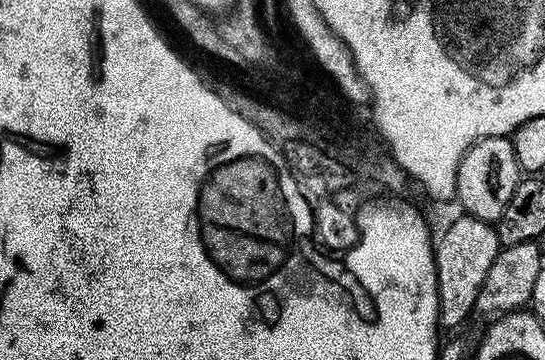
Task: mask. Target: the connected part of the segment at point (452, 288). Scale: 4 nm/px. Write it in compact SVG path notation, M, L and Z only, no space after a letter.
M460 215L457 221L448 225L448 230L441 235L440 241L435 242L436 254L436 278L438 279L438 299L440 300L440 325L443 328L456 329L468 316L473 316L476 308L476 300L482 291L482 283L486 283L486 274L490 272L490 266L499 255L502 246L500 236L496 233L496 226L491 221L483 221L477 217Z

